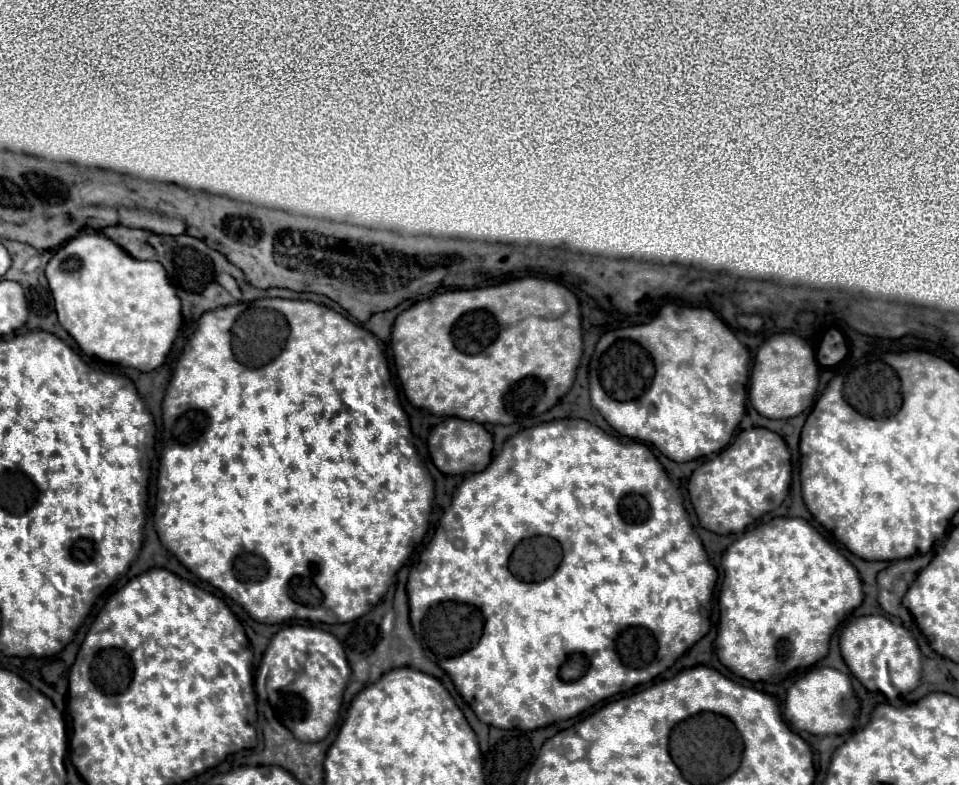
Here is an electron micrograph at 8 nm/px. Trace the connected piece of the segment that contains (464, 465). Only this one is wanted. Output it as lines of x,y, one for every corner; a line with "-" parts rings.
447,418
445,422
433,426
433,434
429,436
431,458
443,474
457,476
457,474
481,472
491,462
491,450
493,450
491,434
481,424
463,418

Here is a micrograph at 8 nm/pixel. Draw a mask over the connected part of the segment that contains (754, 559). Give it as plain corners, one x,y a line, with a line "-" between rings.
773,518
754,528
749,528
725,550
721,568
725,574
727,558
727,582
723,578
719,594
719,630
715,638
715,652
725,668
747,680
777,682
795,670
805,670
829,652
829,638
861,602
863,590
859,572
849,560
829,544
817,528
803,518

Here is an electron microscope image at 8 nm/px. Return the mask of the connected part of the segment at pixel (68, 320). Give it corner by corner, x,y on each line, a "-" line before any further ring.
95,232
75,236
67,244
63,244
49,260
45,274
55,298
59,324
75,338
75,342
87,356
97,356
105,362
137,368
141,372
151,372
165,362
177,338
183,317
177,290
171,286
169,276
165,268
161,268
161,264
153,260
135,260
113,240

